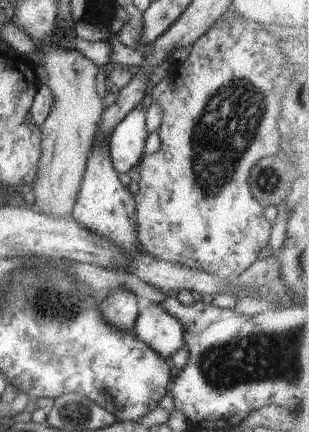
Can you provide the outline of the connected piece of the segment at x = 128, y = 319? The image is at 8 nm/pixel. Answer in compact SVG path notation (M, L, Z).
M116 288L100 302L98 310L113 327L128 333L134 328L142 303L134 293Z

